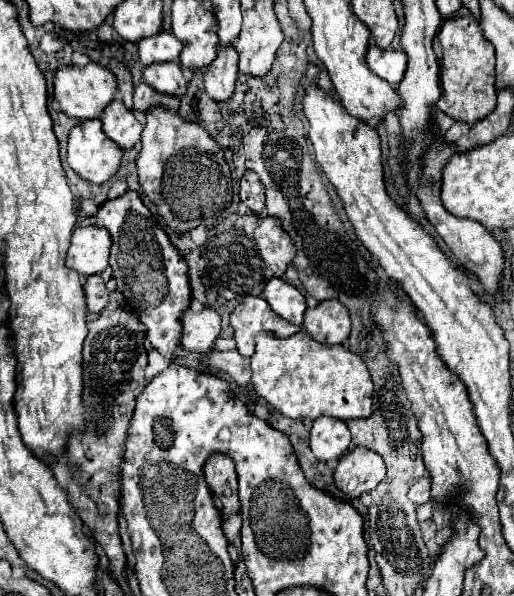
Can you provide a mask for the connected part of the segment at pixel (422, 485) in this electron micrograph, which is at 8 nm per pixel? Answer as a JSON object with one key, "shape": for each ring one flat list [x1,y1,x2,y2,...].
{"shape":[[421,478,421,480,417,480,417,482,411,486,411,490,409,490,409,500,413,500,413,504,417,504,417,506,429,502,429,500,431,500,429,490,431,490,431,480,429,480,429,478]]}

